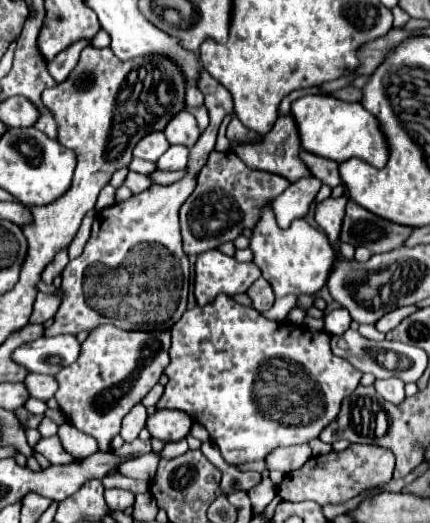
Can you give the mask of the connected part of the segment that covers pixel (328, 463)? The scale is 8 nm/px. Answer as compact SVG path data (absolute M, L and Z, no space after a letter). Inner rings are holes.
M351 444L343 452L329 452L323 456L313 456L299 470L285 474L283 482L277 488L277 494L287 502L303 502L313 500L321 506L325 504L343 504L355 496L359 496L367 488L375 488L377 484L389 482L393 478L393 452L379 446L367 444Z

